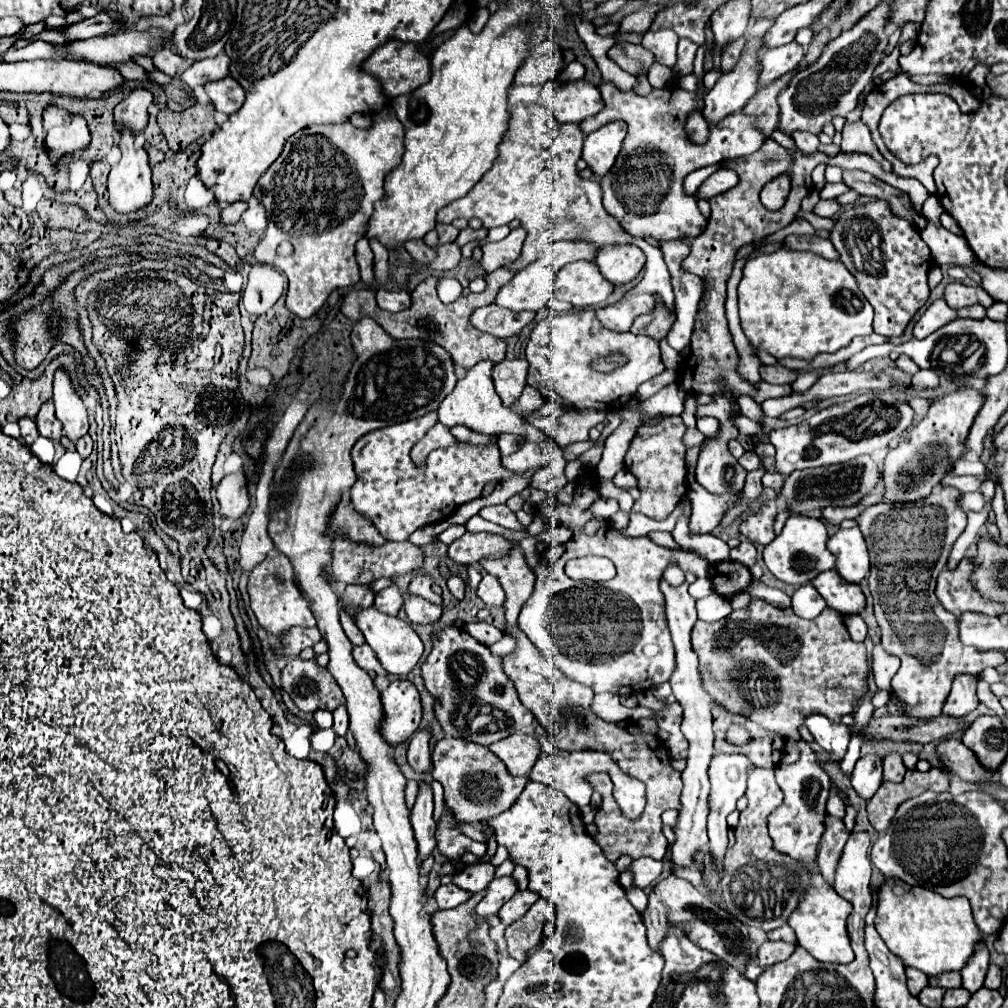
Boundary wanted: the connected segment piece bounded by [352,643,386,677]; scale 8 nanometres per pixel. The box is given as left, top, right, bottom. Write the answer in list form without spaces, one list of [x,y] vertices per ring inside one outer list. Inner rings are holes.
[[[367,643],[360,645],[360,647],[354,647],[354,649],[352,649],[352,657],[354,657],[356,665],[362,667],[364,671],[370,671],[370,669],[372,669],[372,671],[376,671],[378,677],[384,677],[384,675],[386,675],[386,671],[382,669],[380,661],[376,659],[376,653],[370,649]]]

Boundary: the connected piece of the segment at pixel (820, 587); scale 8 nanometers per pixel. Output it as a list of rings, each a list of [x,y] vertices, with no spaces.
[[[834,569],[820,573],[818,577],[812,579],[812,585],[816,591],[826,599],[828,607],[846,613],[846,615],[856,615],[864,609],[864,595],[858,585],[852,585],[844,581]]]

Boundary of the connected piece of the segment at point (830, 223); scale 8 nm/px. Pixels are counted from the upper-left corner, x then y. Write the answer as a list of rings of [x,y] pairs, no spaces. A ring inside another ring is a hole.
[[[799,210],[797,217],[806,219],[815,230],[824,229],[830,232],[834,227],[834,221],[832,219],[815,216],[813,212],[806,213]]]

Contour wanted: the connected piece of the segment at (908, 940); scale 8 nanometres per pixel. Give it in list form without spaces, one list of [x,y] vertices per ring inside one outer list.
[[[886,881],[878,893],[878,915],[876,915],[876,929],[888,949],[898,955],[906,967],[920,969],[926,975],[940,975],[946,971],[960,971],[964,969],[966,961],[970,961],[974,945],[982,941],[982,933],[974,923],[970,901],[966,897],[942,897],[924,887],[912,887],[902,881]]]

